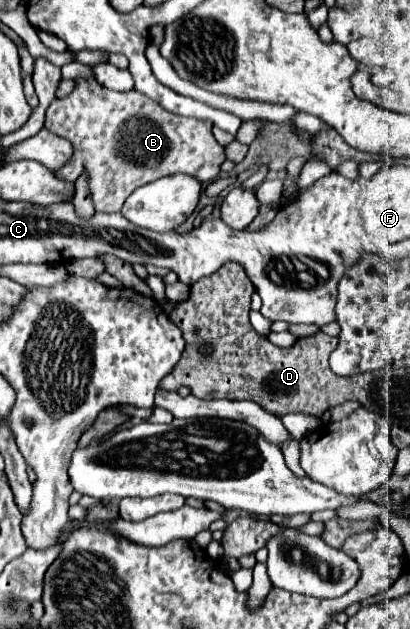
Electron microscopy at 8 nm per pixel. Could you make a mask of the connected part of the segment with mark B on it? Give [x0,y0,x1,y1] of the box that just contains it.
[44,79,226,213]

